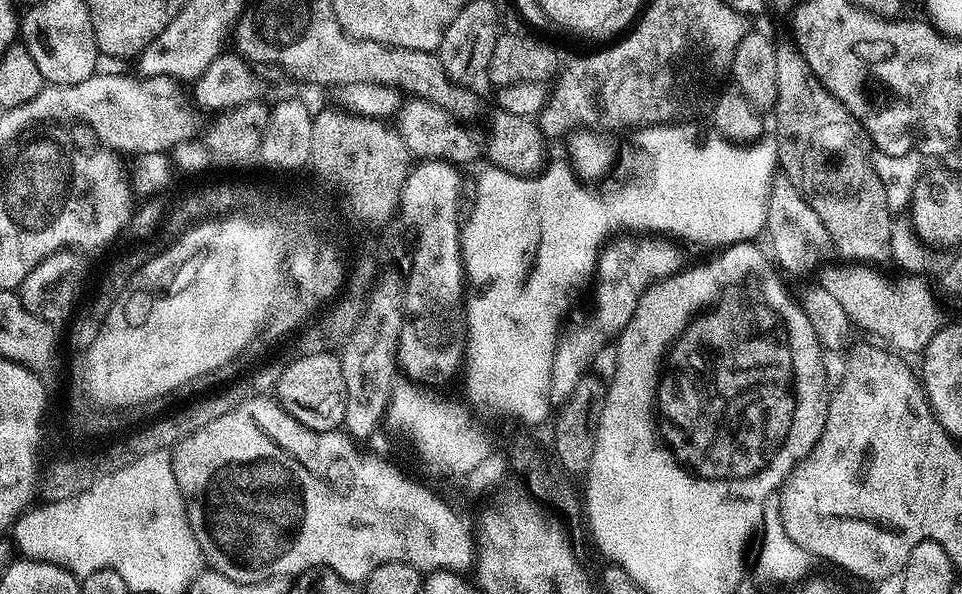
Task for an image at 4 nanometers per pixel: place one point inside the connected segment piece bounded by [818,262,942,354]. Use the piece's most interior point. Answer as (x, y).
(902, 314)

